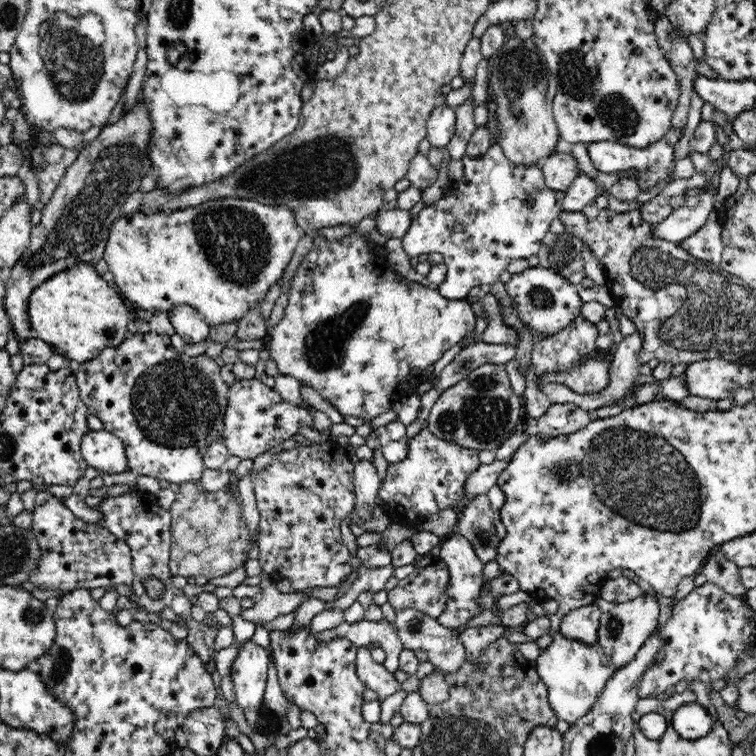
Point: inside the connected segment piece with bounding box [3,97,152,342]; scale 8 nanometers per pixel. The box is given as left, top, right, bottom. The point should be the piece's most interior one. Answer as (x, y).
(75, 224)

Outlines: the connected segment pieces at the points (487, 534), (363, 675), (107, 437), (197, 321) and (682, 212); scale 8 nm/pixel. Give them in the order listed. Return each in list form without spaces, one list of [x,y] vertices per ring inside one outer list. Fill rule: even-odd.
[[[486,495],[475,496],[460,512],[454,533],[465,536],[478,558],[487,563],[496,559],[501,539],[494,525],[494,510]]]
[[[357,647],[356,674],[366,688],[378,694],[379,700],[392,696],[401,689],[401,683],[396,681],[394,673],[372,659],[369,647]]]
[[[90,429],[81,438],[81,455],[84,460],[99,471],[120,473],[128,471],[124,443],[106,429]]]
[[[188,304],[174,306],[174,310],[168,312],[168,318],[175,332],[186,342],[194,344],[208,338],[211,326],[192,306]]]
[[[707,184],[700,193],[685,200],[680,208],[674,209],[667,218],[654,228],[652,235],[667,242],[682,243],[698,232],[714,208],[714,199]]]

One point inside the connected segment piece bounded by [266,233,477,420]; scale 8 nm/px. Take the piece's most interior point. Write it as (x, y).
(358, 333)

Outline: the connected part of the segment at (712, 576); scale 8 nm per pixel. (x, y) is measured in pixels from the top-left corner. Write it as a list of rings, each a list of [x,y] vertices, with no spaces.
[[[720,548],[712,550],[701,566],[707,581],[735,597],[743,597],[747,592],[740,578],[739,566],[735,565]]]

